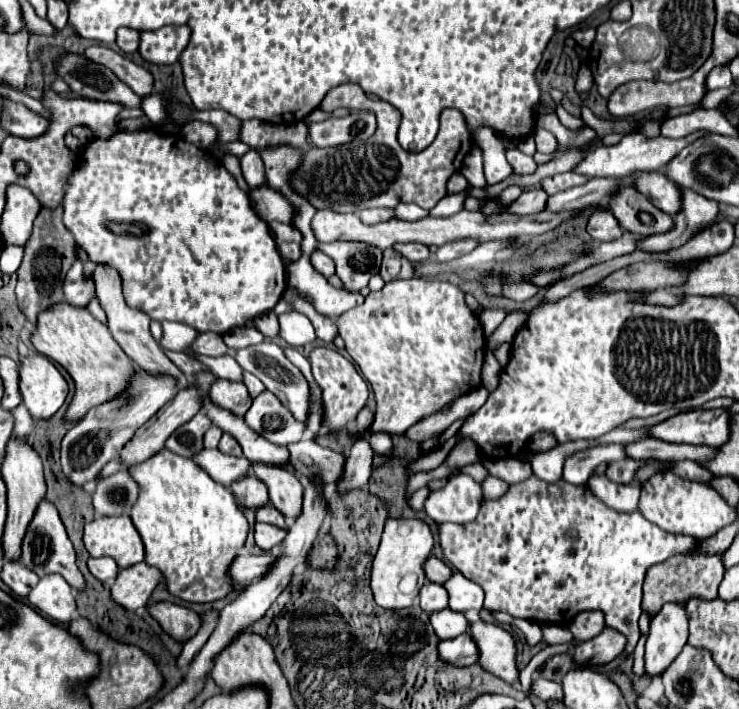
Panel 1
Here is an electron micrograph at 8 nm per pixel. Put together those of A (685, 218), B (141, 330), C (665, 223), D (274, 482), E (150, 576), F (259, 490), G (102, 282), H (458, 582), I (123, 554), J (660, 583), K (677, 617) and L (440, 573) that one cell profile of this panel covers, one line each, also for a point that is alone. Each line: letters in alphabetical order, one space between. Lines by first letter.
A
B G
C
D
E
F
H
I
J
K
L

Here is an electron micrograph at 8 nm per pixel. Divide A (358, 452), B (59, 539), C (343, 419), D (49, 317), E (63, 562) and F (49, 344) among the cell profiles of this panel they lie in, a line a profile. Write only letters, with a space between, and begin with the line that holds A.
A
B E
C
D F

